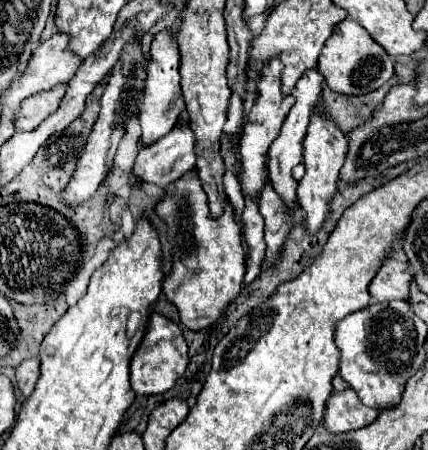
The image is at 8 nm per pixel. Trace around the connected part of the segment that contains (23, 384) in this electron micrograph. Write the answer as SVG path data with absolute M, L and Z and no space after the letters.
M29 358L17 366L17 388L25 398L31 396L35 382L39 378L39 358Z

